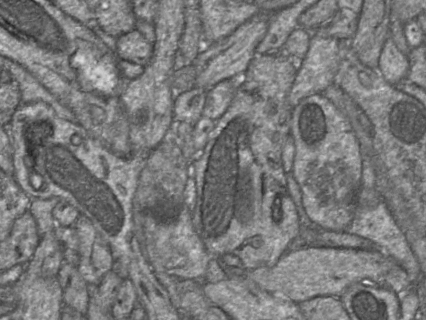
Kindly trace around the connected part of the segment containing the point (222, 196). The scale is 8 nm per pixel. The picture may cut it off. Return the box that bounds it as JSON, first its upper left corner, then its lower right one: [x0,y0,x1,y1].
[191,53,302,271]

